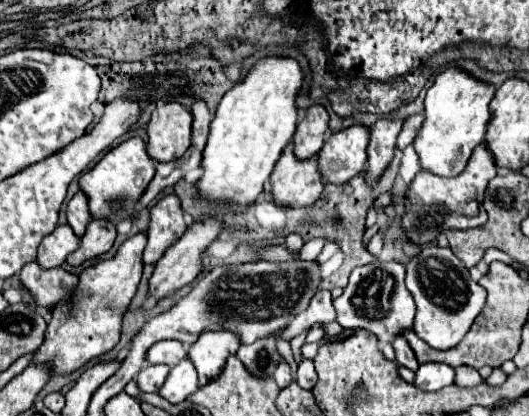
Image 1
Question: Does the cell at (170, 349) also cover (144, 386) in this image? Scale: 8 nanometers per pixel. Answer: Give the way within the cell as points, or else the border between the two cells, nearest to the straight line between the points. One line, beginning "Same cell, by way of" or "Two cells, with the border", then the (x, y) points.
Two cells, with the border (146, 363), (152, 365), (162, 364), (165, 366), (169, 366), (170, 369)

